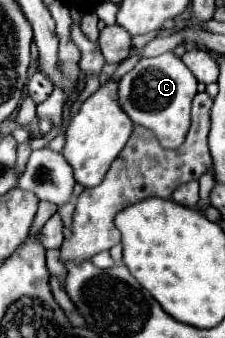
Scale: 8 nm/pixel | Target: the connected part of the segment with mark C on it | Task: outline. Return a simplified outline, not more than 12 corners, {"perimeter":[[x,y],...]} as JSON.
{"perimeter":[[168,51],[120,79],[118,103],[162,147],[190,129],[198,81]]}

